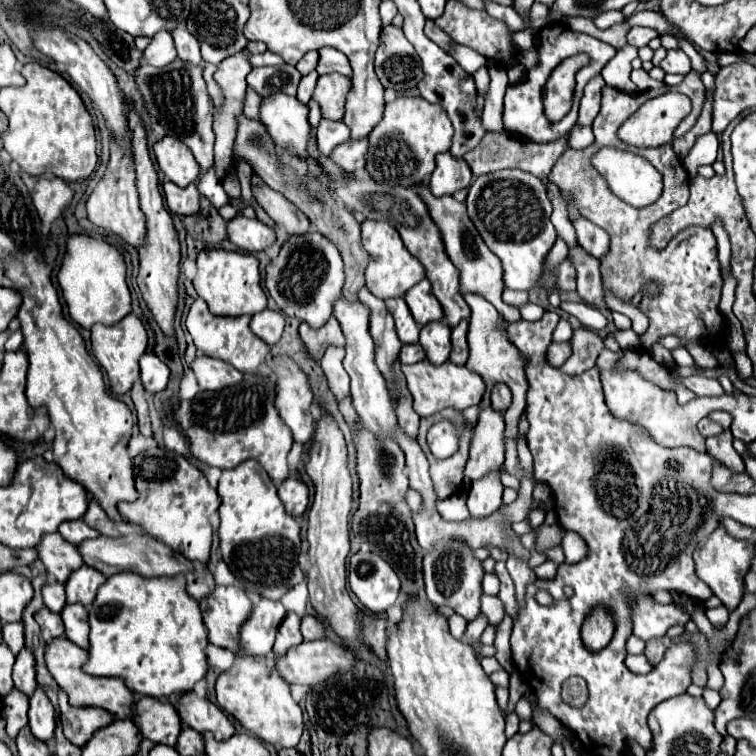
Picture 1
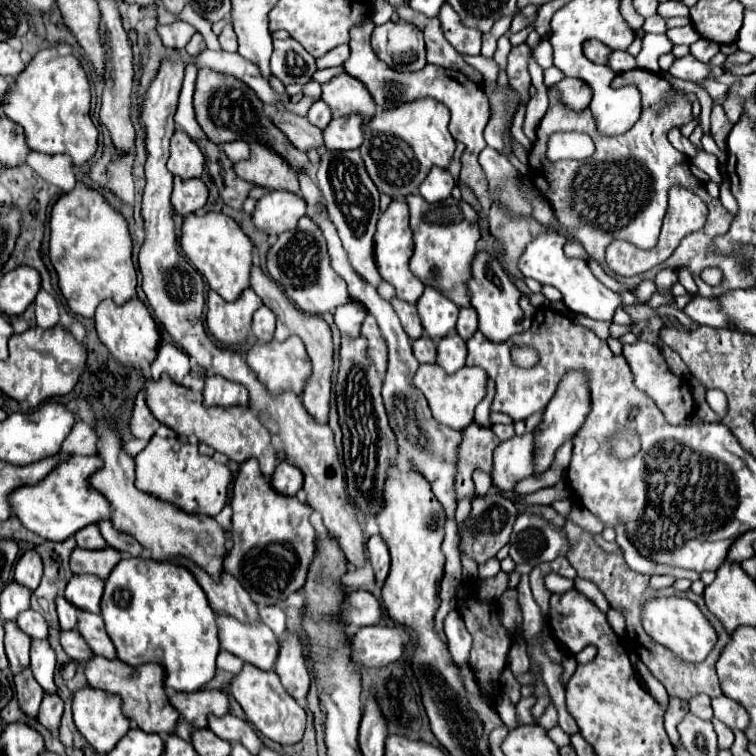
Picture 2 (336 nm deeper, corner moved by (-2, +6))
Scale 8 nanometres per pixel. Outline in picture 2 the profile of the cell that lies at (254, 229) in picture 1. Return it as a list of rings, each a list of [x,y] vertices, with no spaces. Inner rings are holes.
[[[281,190],[267,192],[261,200],[257,200],[253,212],[253,224],[257,230],[279,236],[297,226],[297,220],[307,214],[307,206],[301,196]]]

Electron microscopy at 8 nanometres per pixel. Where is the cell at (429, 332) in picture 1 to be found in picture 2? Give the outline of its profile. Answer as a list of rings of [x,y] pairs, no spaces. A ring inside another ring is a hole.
[[[453,332],[447,334],[437,342],[437,364],[447,372],[453,374],[459,368],[465,366],[465,356],[467,356],[467,346],[465,342]]]

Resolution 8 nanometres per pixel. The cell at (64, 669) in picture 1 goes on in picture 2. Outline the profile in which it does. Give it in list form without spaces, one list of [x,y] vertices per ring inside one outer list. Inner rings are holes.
[[[91,656],[87,662],[83,662],[85,668],[85,676],[89,686],[99,688],[103,692],[109,694],[117,694],[123,700],[123,714],[135,722],[141,730],[145,732],[165,732],[171,734],[175,724],[177,724],[177,710],[171,708],[167,694],[165,694],[165,686],[163,686],[163,678],[165,672],[159,664],[141,664],[137,668],[121,662],[121,660],[107,660],[103,656]]]

